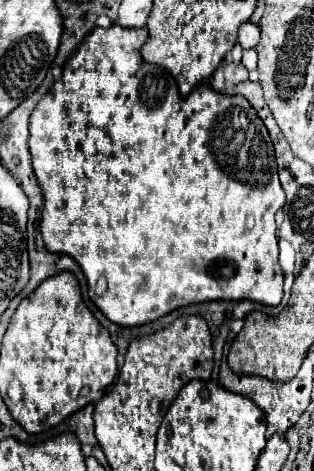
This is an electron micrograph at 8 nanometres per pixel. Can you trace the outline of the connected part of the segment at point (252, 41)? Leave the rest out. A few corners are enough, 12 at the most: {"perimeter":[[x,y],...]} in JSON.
{"perimeter":[[253,23],[239,27],[239,45],[255,49],[259,43],[259,27]]}

